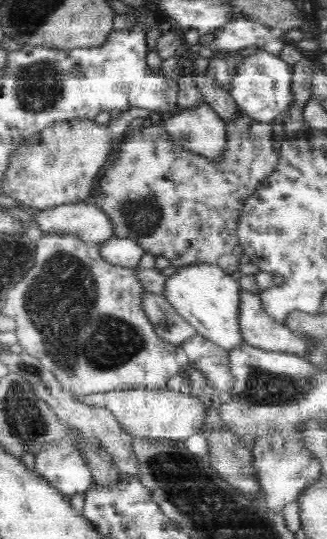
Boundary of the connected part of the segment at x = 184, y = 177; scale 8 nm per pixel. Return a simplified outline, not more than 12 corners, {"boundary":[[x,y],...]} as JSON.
{"boundary":[[224,120],[209,161],[165,126],[130,131],[92,203],[113,237],[176,268],[246,261],[268,120]]}

